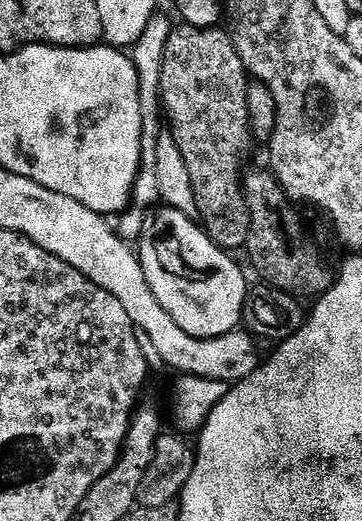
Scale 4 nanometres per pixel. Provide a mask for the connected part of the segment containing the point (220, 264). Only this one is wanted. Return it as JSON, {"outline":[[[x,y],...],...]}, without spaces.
{"outline":[[[162,207],[154,222],[143,228],[136,252],[160,307],[188,335],[218,338],[239,328],[250,285],[241,267],[230,258],[233,256],[221,249],[197,220],[185,217],[179,209]]]}

